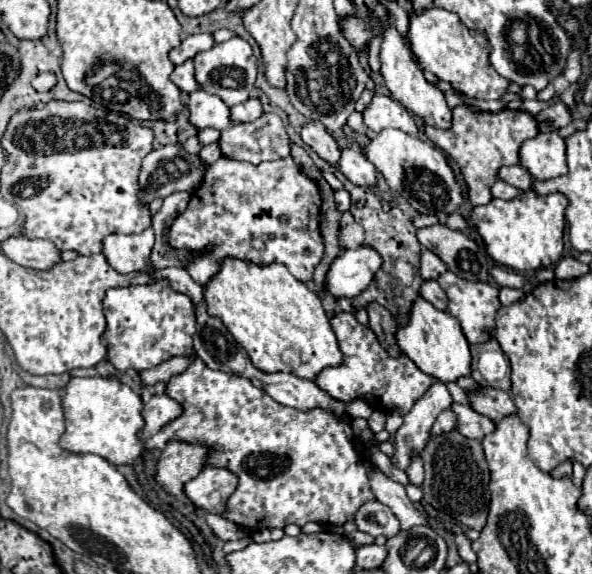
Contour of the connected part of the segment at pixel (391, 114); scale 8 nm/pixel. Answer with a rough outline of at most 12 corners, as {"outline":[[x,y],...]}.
{"outline":[[373,96],[363,122],[373,132],[397,128],[417,136],[417,124],[401,102]]}

